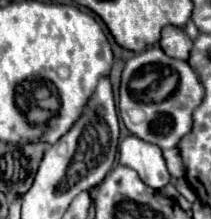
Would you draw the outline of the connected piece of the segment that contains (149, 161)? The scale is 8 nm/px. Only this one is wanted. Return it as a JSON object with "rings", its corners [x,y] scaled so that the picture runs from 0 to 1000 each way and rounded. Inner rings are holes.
{"rings":[[[635,616],[597,626],[569,653],[569,744],[635,772],[664,817],[720,863],[768,863],[806,836],[806,790],[787,772],[777,717],[758,708],[758,671],[720,671],[720,653],[682,653]]]}

